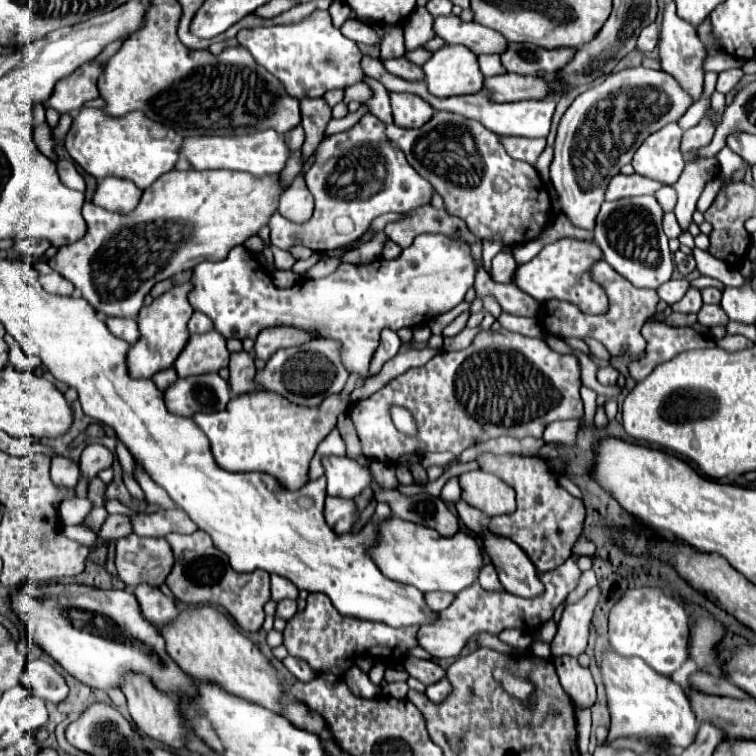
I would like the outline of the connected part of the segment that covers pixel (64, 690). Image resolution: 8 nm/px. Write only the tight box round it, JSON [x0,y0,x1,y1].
[22,660,68,704]

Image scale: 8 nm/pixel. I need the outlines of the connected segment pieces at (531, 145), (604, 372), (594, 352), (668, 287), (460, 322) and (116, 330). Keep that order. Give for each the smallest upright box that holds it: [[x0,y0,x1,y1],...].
[[502,136,546,166],[596,366,618,386],[584,338,611,361],[656,278,690,304],[444,312,468,336],[106,318,138,344]]

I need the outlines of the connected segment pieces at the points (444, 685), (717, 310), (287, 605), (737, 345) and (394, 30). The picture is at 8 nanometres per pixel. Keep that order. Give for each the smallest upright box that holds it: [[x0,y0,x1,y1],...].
[[426,678,450,702],[698,304,726,328],[276,600,296,620],[716,336,748,352],[380,24,406,58]]

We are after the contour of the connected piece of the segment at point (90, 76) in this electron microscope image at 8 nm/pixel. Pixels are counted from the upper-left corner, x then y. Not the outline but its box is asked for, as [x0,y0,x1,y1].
[44,64,102,114]

